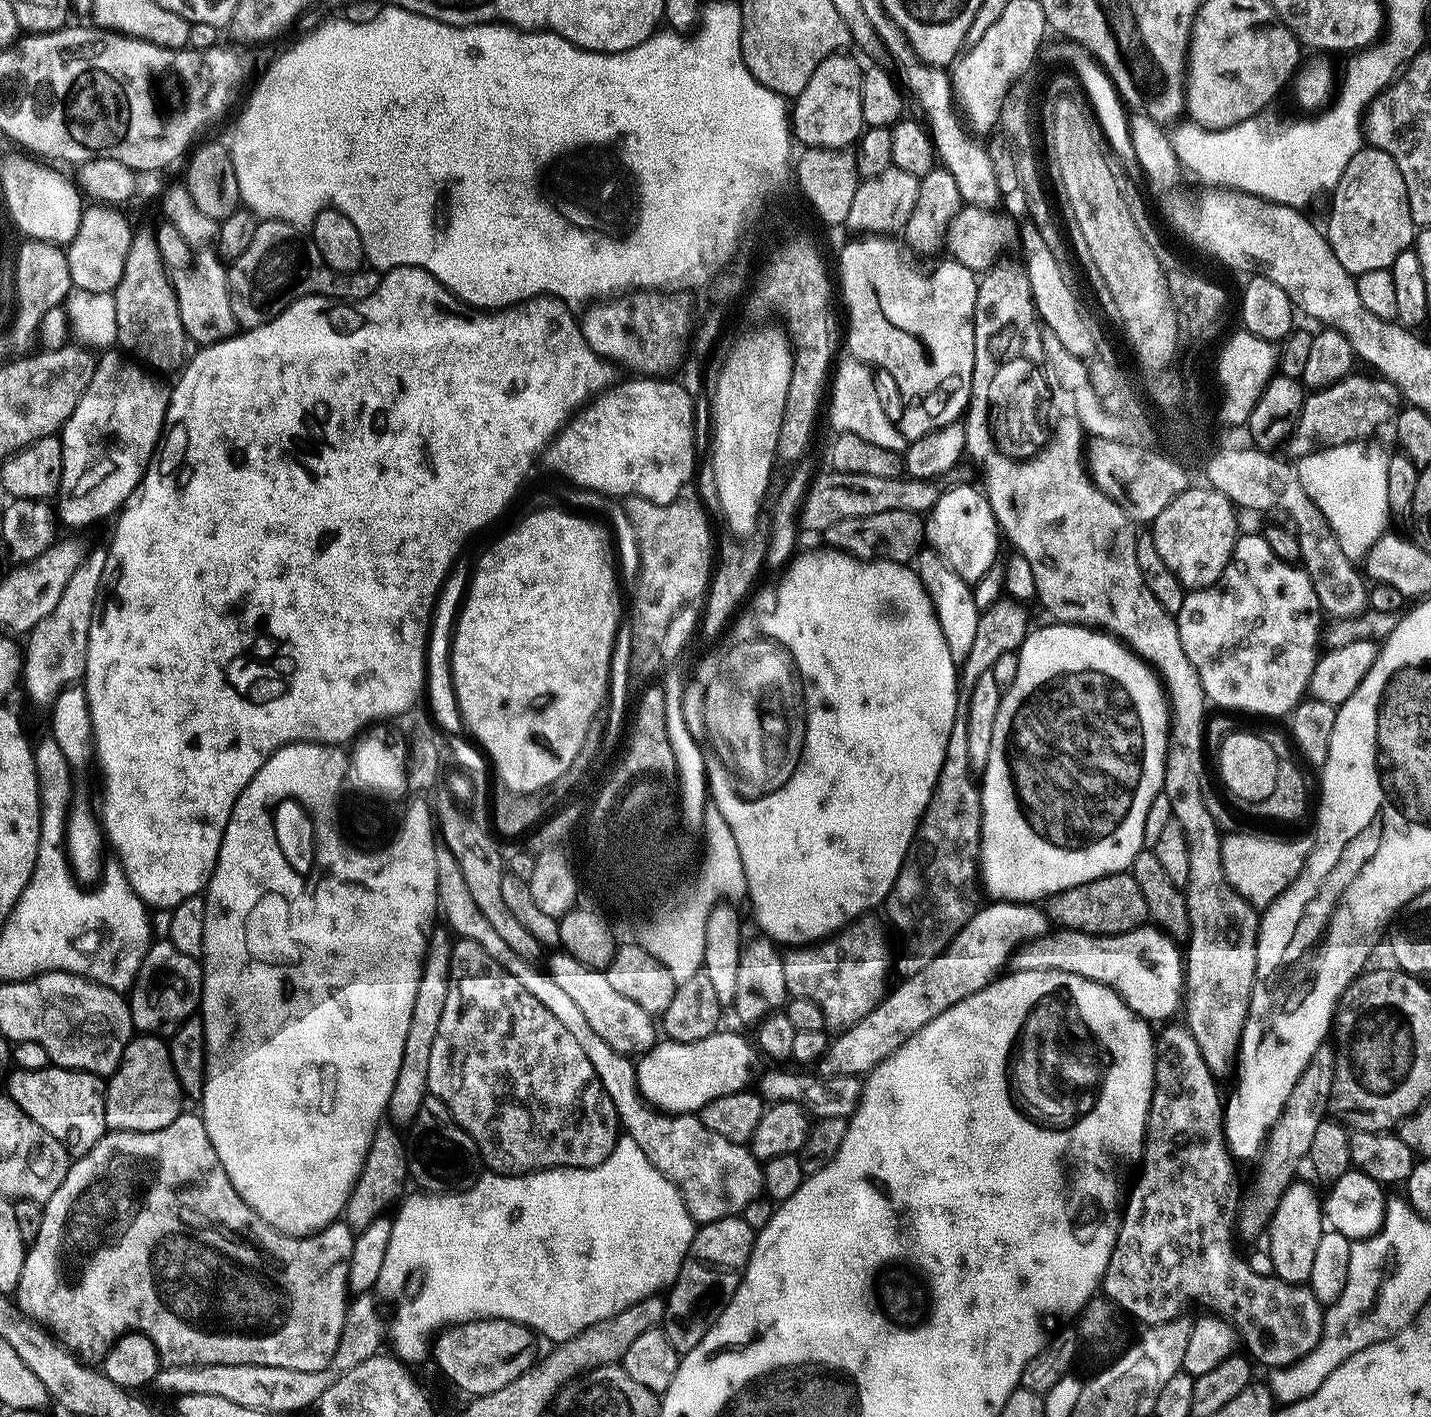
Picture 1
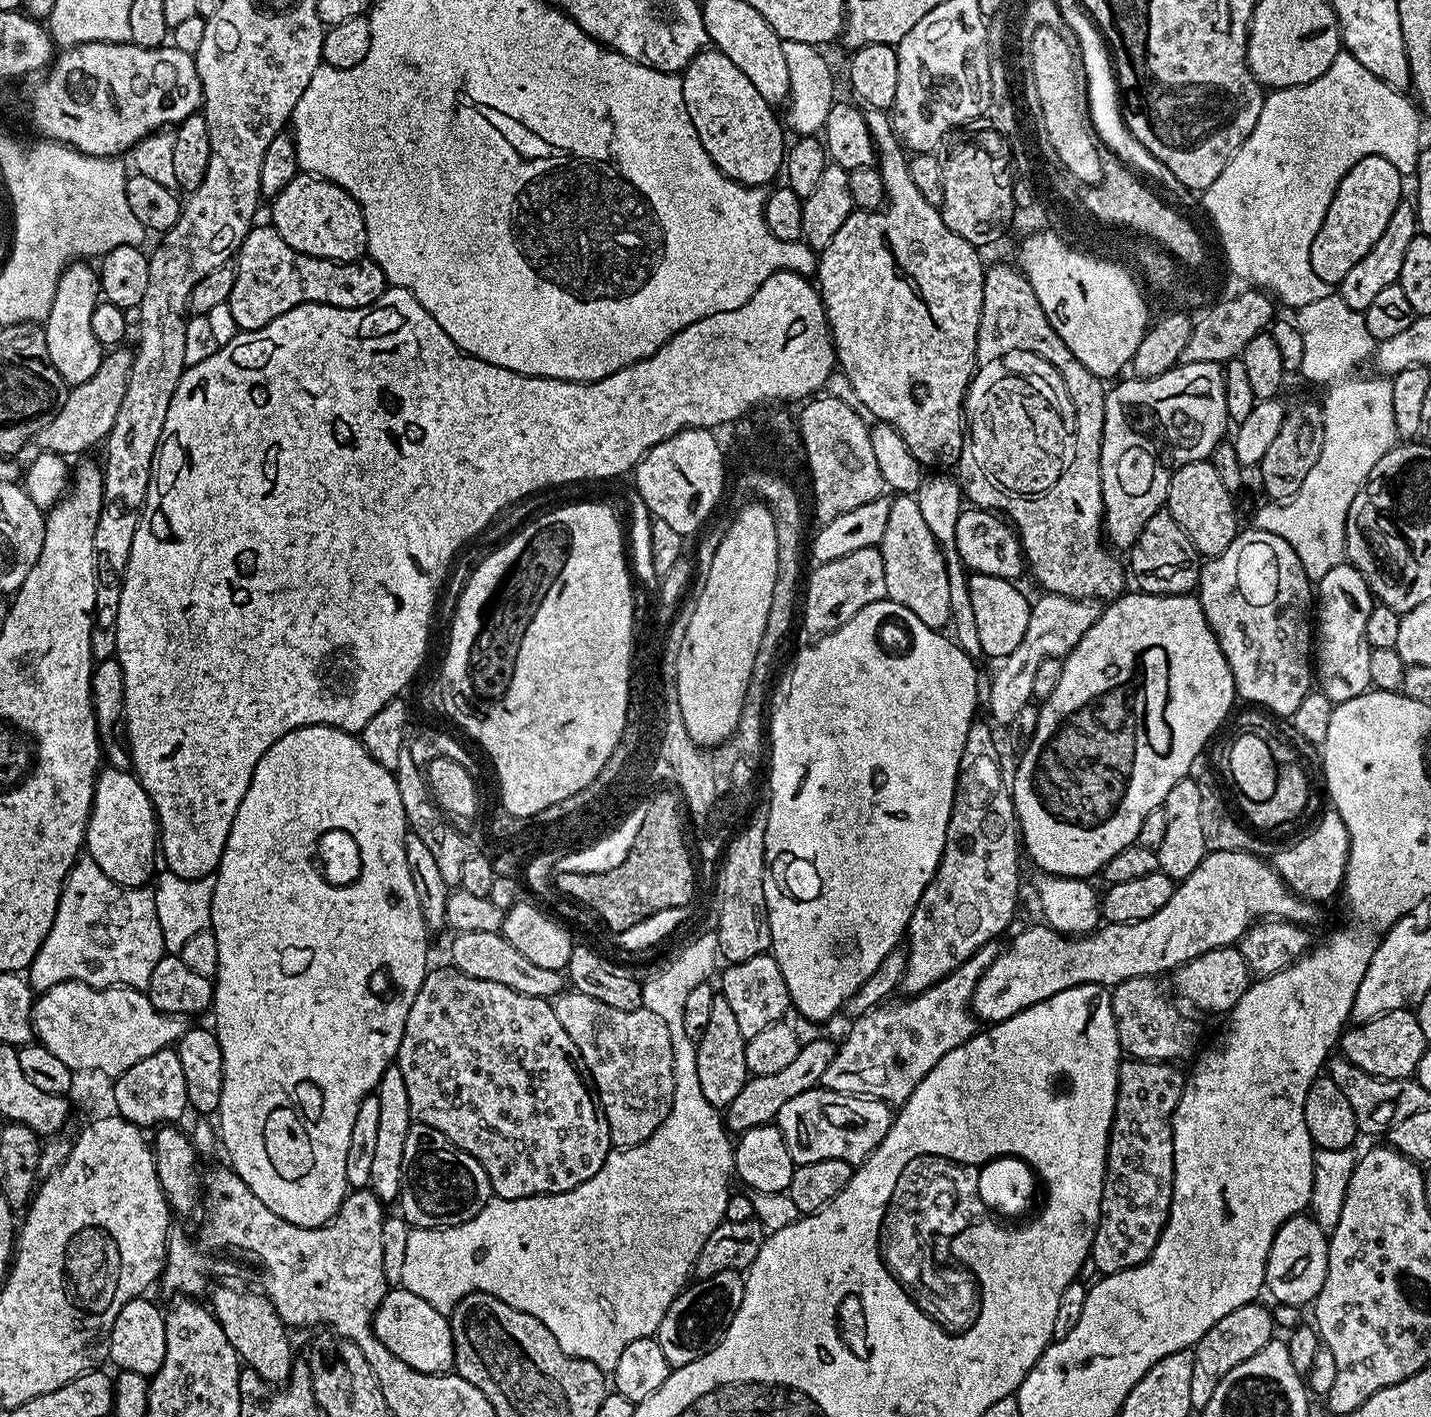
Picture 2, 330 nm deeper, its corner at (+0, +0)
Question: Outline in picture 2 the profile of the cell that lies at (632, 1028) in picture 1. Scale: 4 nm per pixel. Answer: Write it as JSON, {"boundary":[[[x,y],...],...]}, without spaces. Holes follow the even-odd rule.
{"boundary":[[[456,932],[452,937],[451,967],[457,968],[470,978],[482,978],[486,982],[502,982],[502,986],[510,986],[510,990],[518,990],[522,994],[555,998],[565,991],[566,976],[561,970],[546,970],[543,966],[534,966],[526,954],[514,950],[510,942],[500,932]]]}

